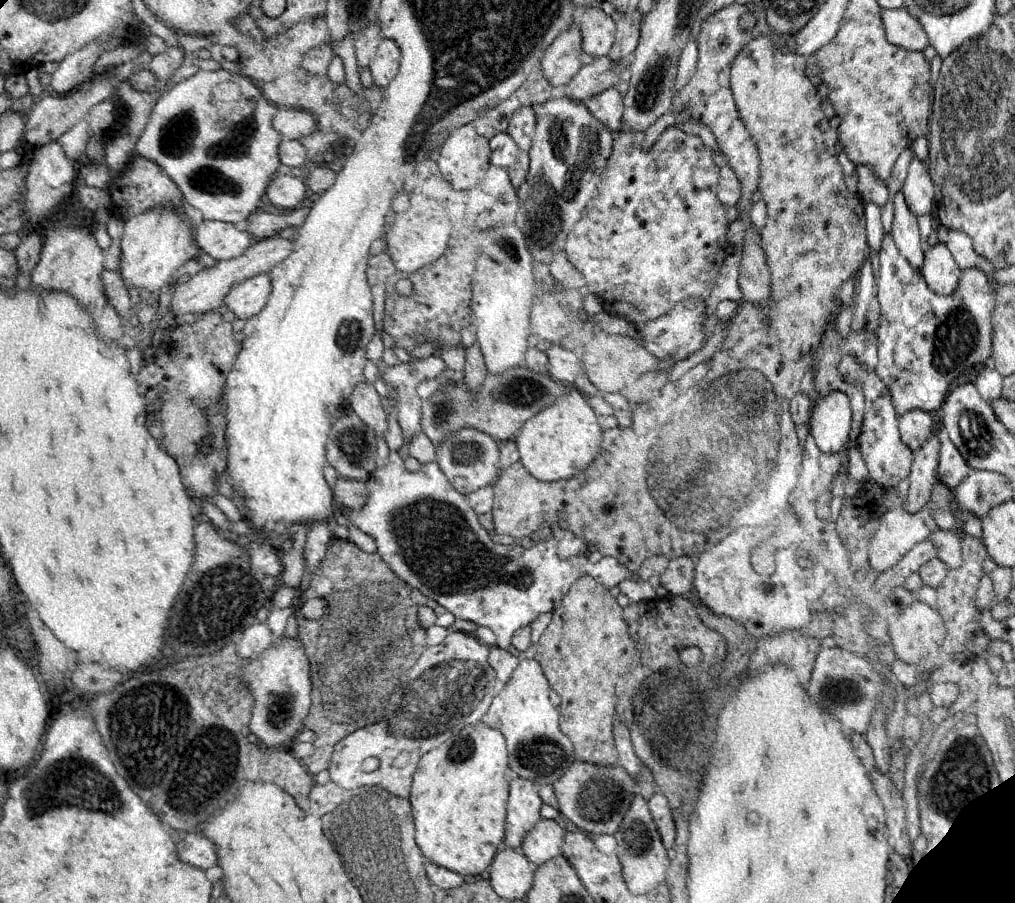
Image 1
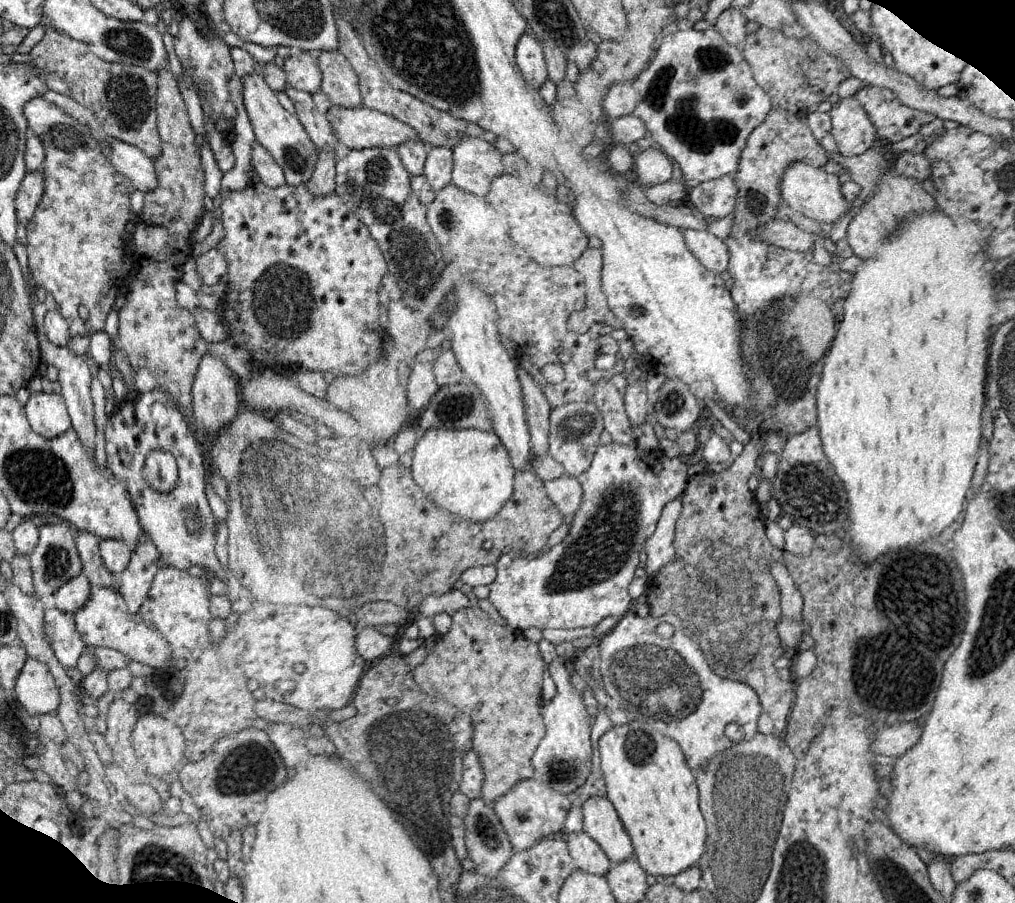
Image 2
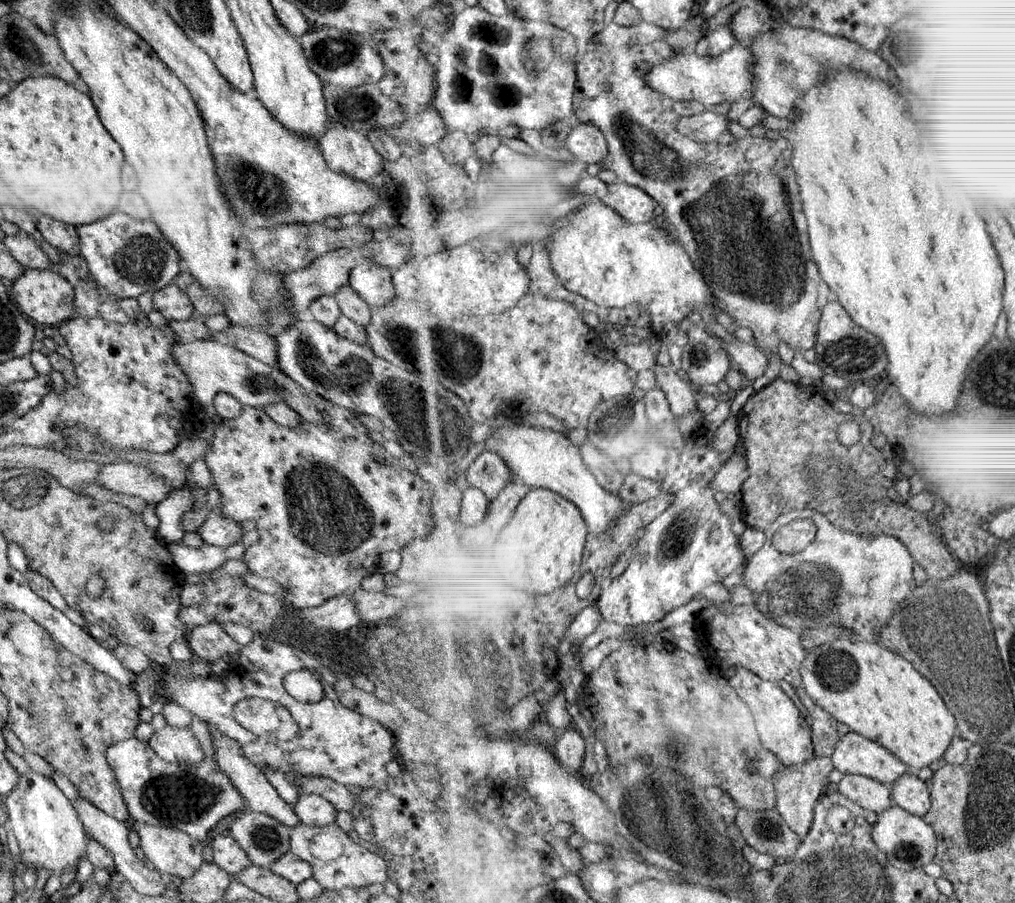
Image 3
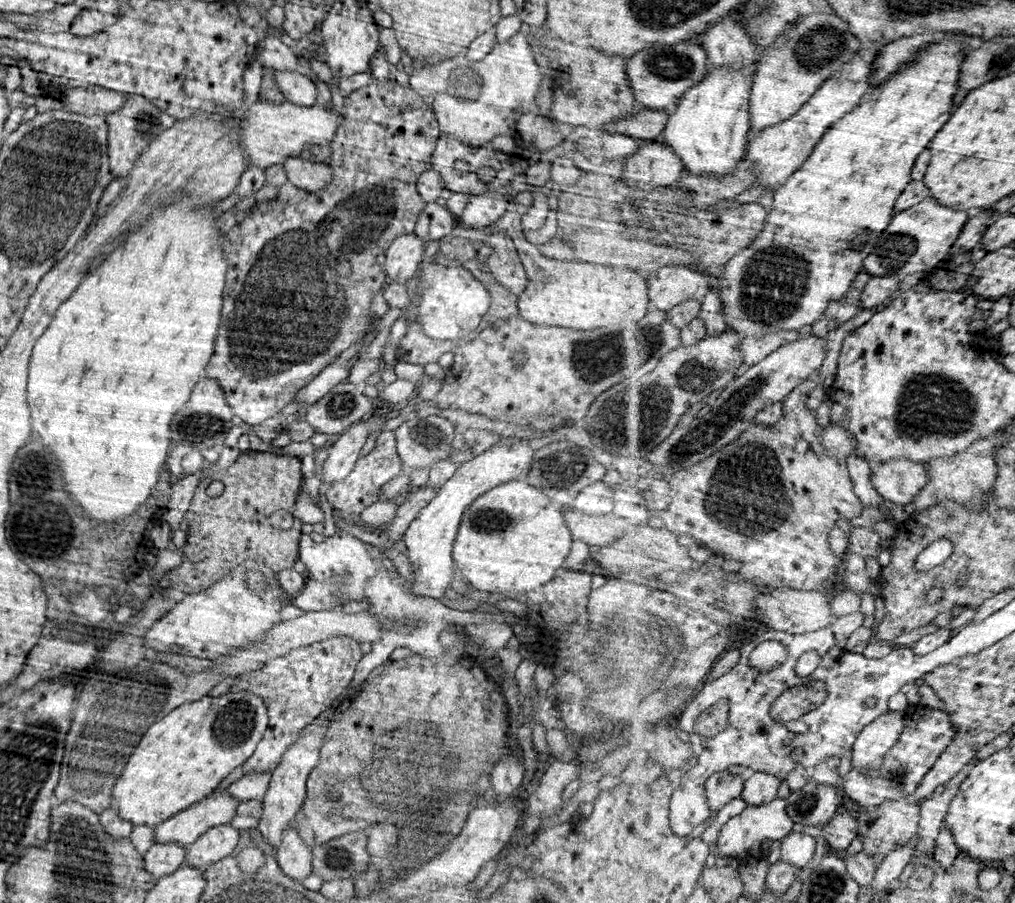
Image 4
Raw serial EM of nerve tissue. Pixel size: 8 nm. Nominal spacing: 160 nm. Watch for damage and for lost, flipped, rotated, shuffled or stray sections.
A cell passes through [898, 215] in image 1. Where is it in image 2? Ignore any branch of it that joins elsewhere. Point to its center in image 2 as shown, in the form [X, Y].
[74, 378]

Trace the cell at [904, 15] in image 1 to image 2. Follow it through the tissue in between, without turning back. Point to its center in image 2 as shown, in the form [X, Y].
[29, 191]

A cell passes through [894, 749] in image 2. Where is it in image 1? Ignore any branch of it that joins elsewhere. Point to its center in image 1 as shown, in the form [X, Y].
[194, 852]

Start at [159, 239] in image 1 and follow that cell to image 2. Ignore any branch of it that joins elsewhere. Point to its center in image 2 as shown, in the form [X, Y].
[808, 190]

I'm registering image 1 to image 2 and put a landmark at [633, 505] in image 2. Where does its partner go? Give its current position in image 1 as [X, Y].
[426, 544]

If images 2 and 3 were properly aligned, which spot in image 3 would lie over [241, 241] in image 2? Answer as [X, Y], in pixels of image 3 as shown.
[244, 478]

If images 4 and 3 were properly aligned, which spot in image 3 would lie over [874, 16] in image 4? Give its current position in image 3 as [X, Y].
[160, 15]

